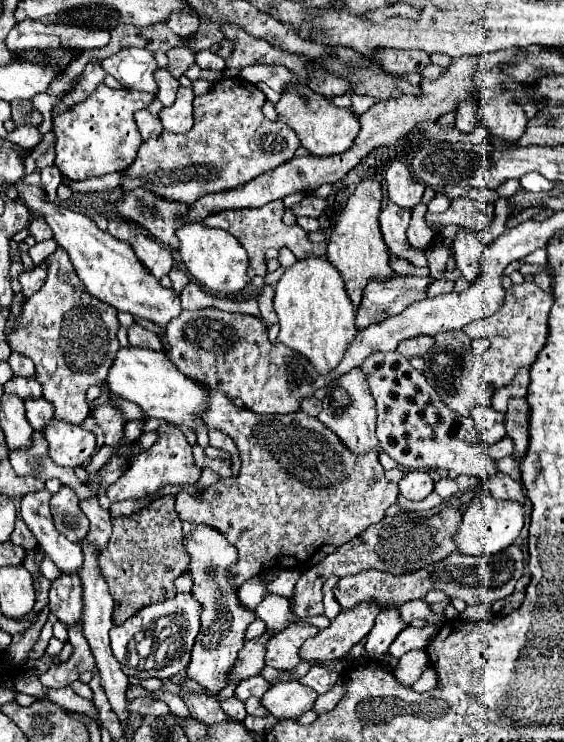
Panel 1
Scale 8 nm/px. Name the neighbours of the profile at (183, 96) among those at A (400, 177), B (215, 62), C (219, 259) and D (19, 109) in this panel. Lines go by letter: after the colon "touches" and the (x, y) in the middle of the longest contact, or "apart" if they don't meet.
A: apart
B: apart
C: apart
D: apart

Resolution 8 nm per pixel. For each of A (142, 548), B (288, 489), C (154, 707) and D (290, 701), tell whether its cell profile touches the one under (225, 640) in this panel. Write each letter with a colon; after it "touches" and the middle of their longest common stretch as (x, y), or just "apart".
A: touches (184, 547)
B: touches (228, 542)
C: apart
D: apart

